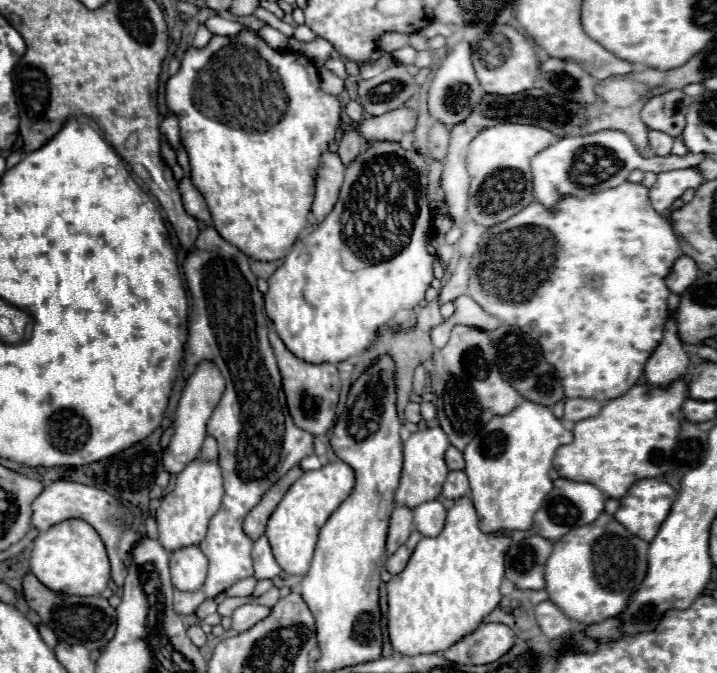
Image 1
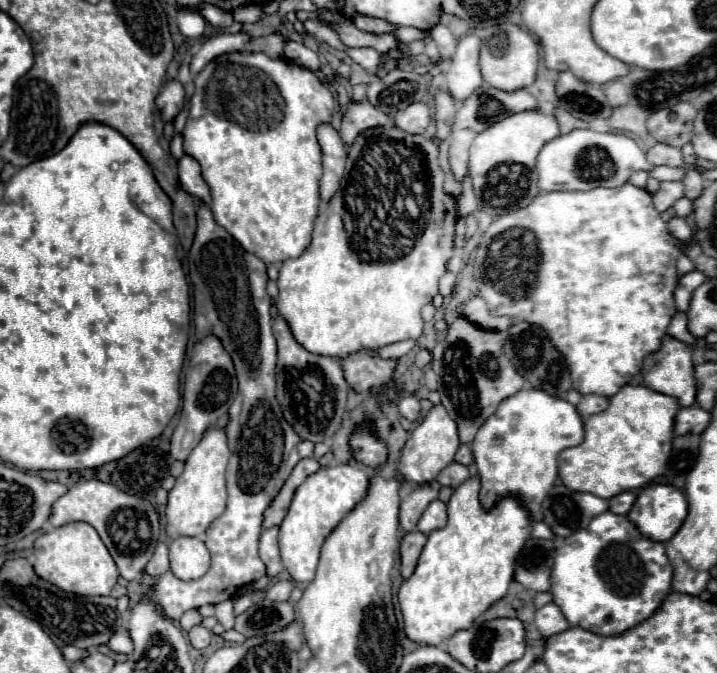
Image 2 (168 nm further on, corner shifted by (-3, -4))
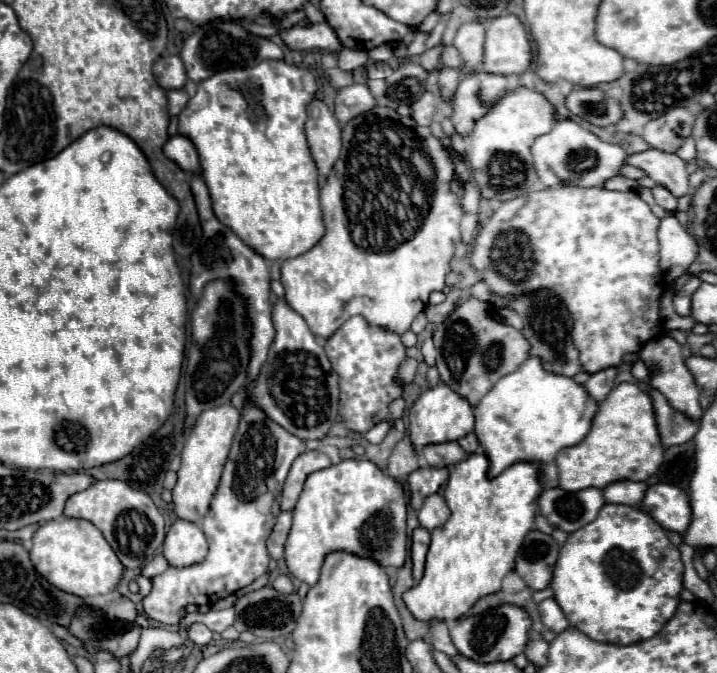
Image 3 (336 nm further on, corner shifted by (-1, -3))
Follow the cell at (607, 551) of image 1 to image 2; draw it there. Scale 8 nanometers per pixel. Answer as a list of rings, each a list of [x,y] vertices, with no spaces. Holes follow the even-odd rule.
[[[611,511],[595,517],[585,529],[565,537],[551,567],[553,603],[571,625],[599,635],[619,635],[651,617],[671,591],[671,563],[663,543],[643,537],[635,525]]]

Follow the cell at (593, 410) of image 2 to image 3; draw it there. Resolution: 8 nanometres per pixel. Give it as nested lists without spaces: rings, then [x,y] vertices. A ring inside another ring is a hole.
[[[609,366],[605,370],[599,370],[595,374],[591,374],[591,378],[587,380],[585,388],[589,388],[589,392],[593,392],[593,396],[597,396],[597,402],[603,400],[615,386],[615,378],[617,378],[617,368]]]

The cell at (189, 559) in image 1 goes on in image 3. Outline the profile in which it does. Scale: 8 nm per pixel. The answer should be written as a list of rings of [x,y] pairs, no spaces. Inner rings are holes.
[[[177,518],[165,536],[163,556],[171,566],[189,566],[205,560],[207,540],[201,526]]]

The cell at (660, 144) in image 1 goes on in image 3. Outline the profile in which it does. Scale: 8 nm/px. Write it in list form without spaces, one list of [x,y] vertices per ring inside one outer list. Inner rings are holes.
[[[649,148],[641,154],[627,156],[625,164],[631,164],[643,170],[651,180],[655,180],[655,184],[667,188],[675,198],[691,194],[685,162],[677,154],[667,154],[667,152]]]

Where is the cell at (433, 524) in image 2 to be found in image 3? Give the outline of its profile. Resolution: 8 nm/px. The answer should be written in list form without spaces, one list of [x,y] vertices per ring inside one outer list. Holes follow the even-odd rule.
[[[431,494],[431,496],[427,496],[427,498],[423,500],[423,506],[419,508],[417,518],[419,518],[419,524],[421,524],[423,528],[435,530],[435,528],[439,528],[441,524],[447,522],[449,514],[451,514],[451,510],[449,510],[449,506],[445,504],[443,496]]]

